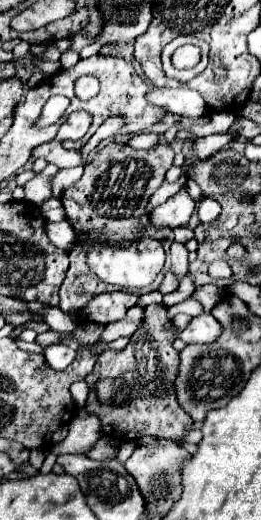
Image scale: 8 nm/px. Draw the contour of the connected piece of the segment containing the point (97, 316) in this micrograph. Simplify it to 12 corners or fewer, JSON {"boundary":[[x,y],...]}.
{"boundary":[[123,291],[95,295],[81,307],[81,321],[121,321],[139,295]]}

